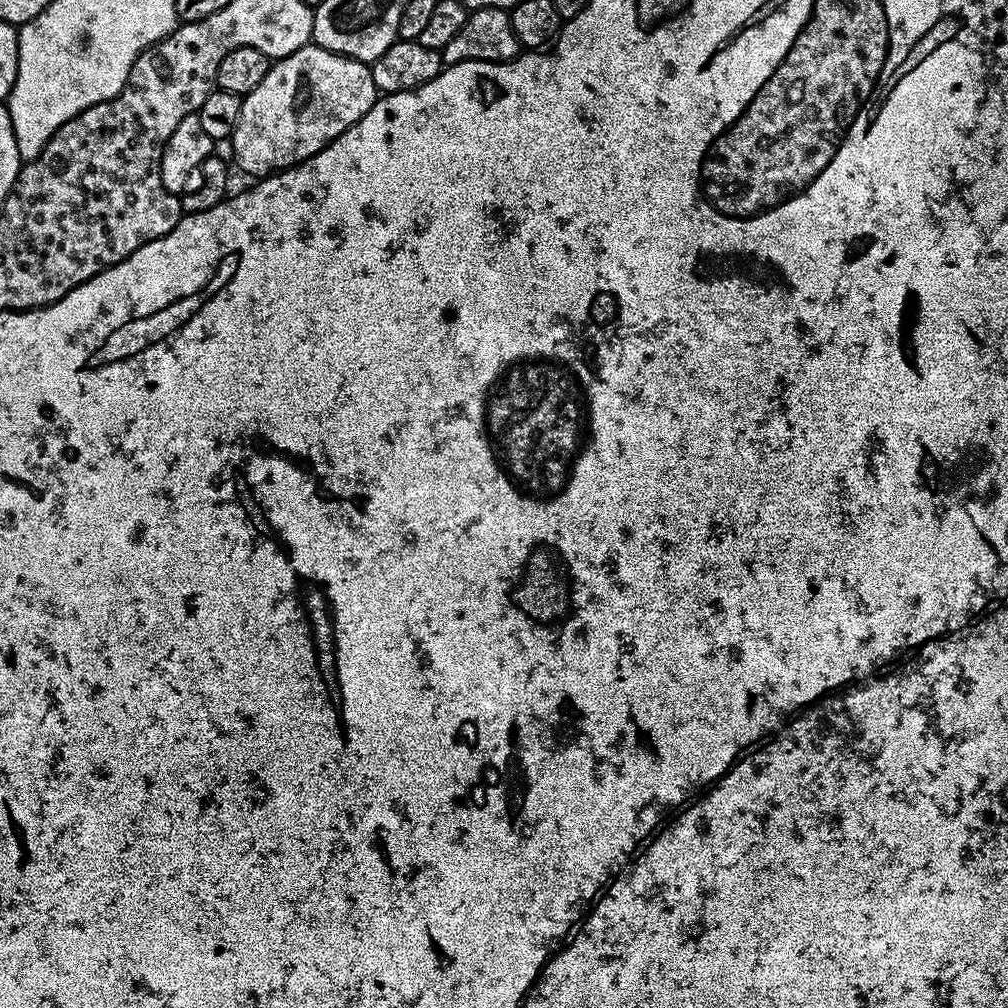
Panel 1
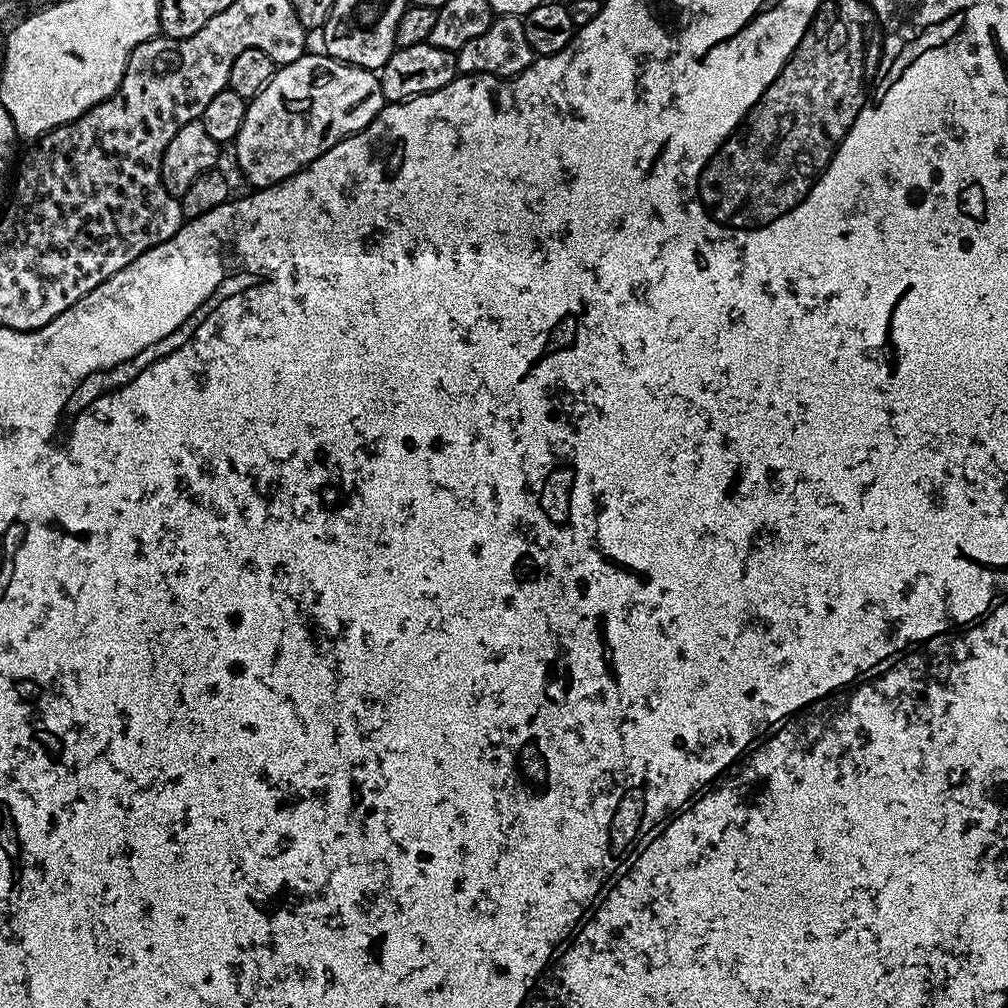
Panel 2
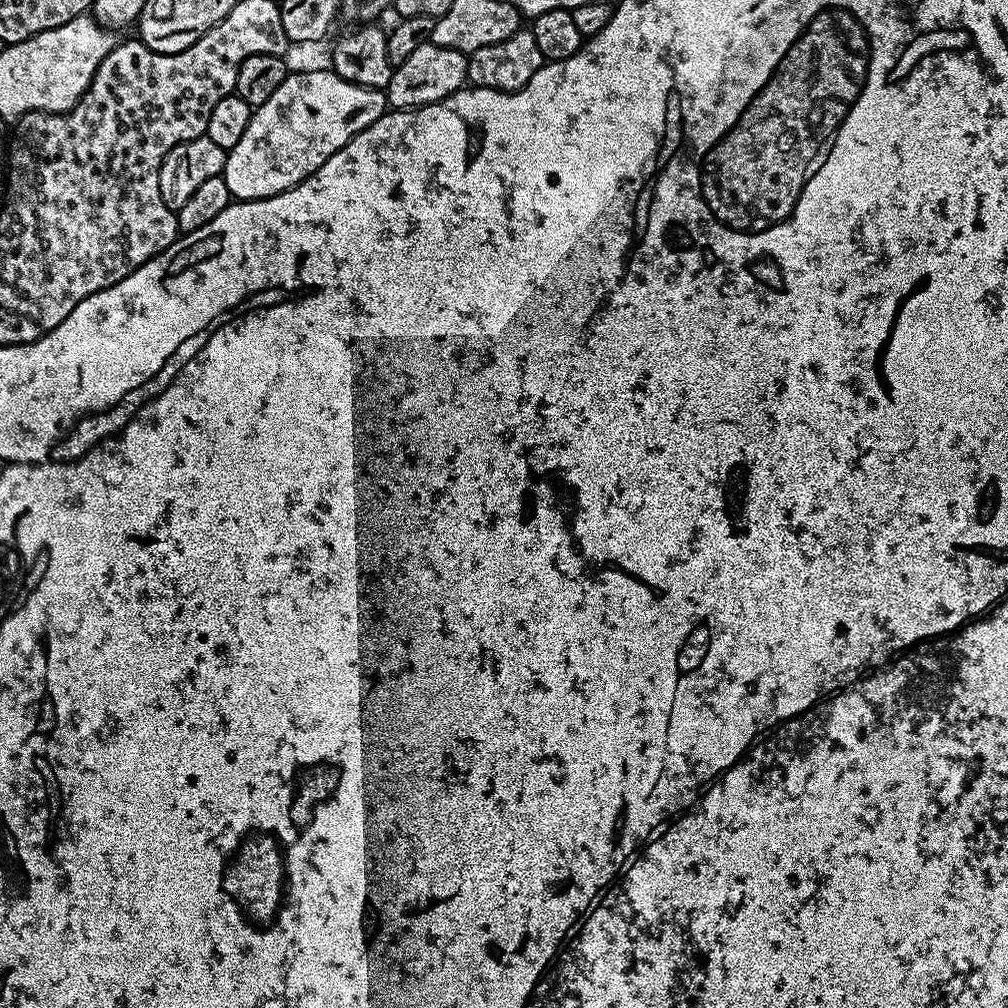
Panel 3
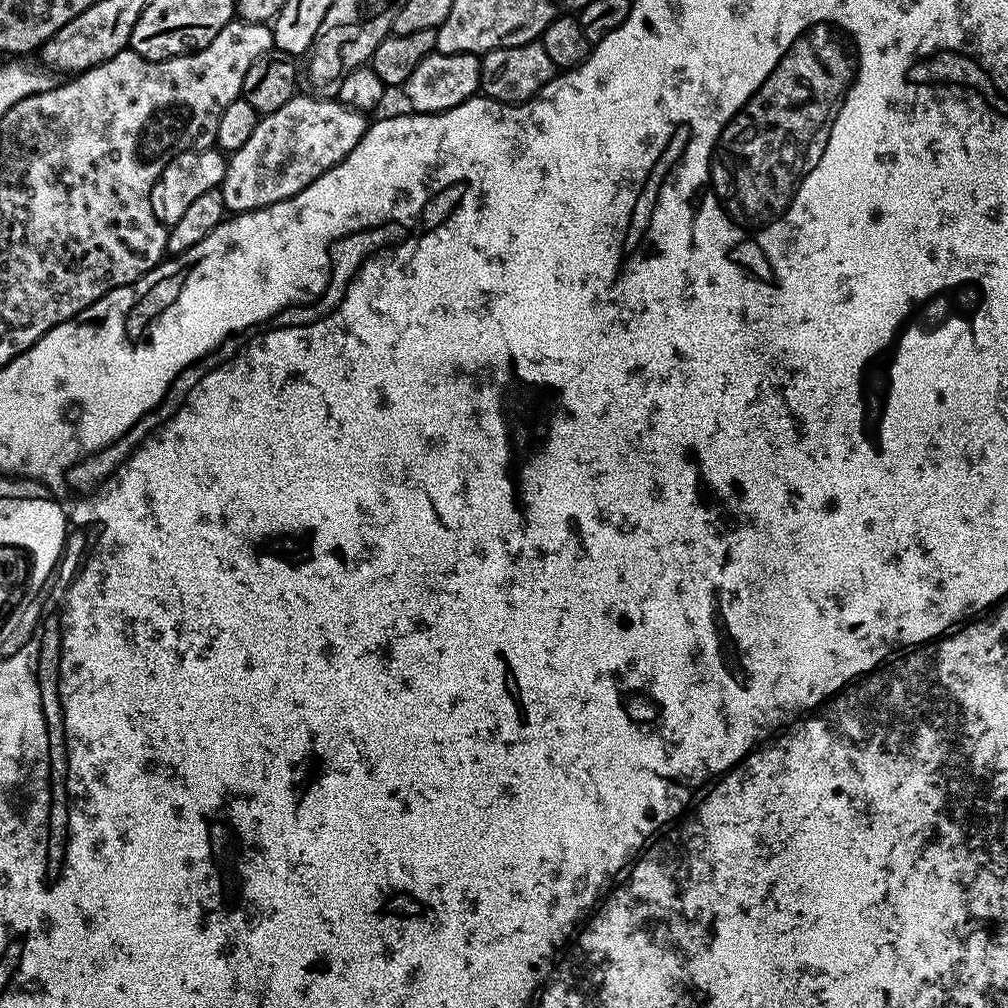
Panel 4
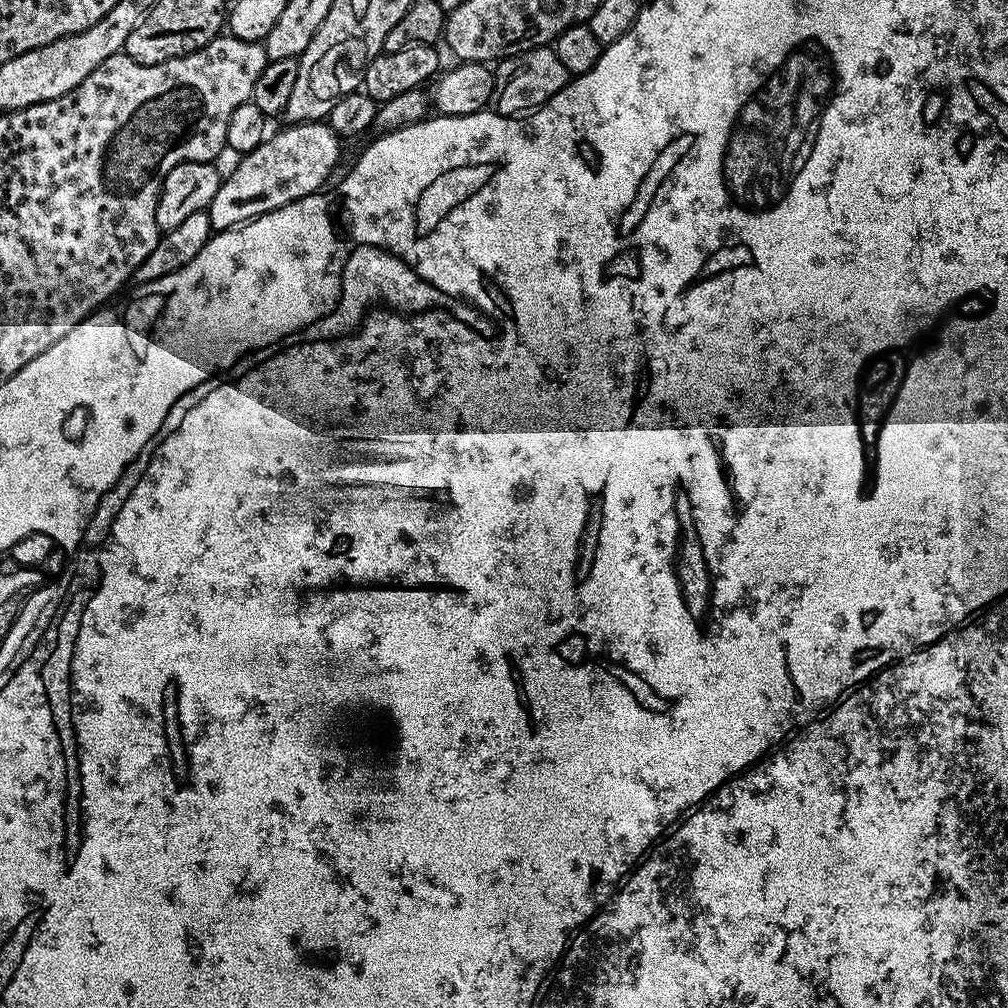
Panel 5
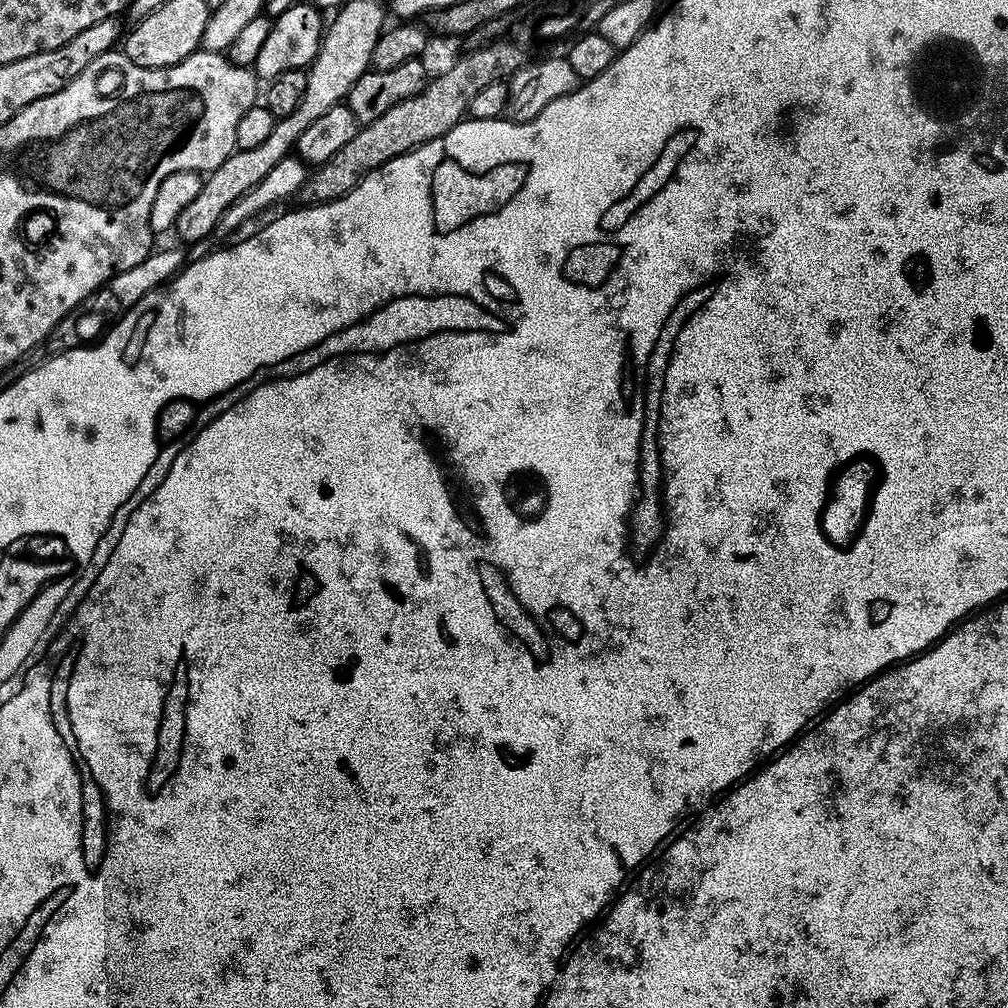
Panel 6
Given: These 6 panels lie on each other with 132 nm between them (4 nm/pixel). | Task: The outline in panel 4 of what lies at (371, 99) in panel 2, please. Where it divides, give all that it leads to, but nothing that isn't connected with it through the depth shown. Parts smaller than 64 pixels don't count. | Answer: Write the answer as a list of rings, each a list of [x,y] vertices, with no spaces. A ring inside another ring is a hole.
[[[297,94],[290,102],[286,102],[286,106],[261,115],[258,126],[254,126],[254,134],[250,134],[246,146],[242,146],[227,157],[228,169],[219,189],[225,209],[229,213],[252,212],[255,208],[265,208],[274,202],[282,202],[298,194],[303,188],[310,186],[314,178],[330,170],[338,161],[344,160],[346,154],[350,154],[350,150],[354,150],[356,143],[363,138],[364,131],[369,125],[365,113],[347,108],[339,99],[311,95]]]

